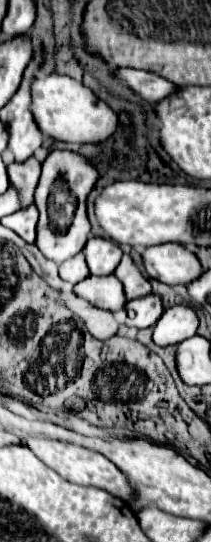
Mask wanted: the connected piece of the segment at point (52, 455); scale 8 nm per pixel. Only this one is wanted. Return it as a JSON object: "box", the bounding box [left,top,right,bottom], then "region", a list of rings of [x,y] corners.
{"box":[22,437,134,501],"region":[[[32,437],[24,439],[22,445],[28,445],[40,461],[44,461],[50,469],[54,469],[60,477],[64,477],[70,483],[104,489],[104,491],[112,493],[114,497],[120,497],[122,501],[130,501],[134,497],[134,489],[130,487],[130,483],[122,475],[122,471],[96,451],[90,451],[86,447],[78,447],[72,443],[62,443],[62,441],[52,441],[52,439],[32,439]]]}

